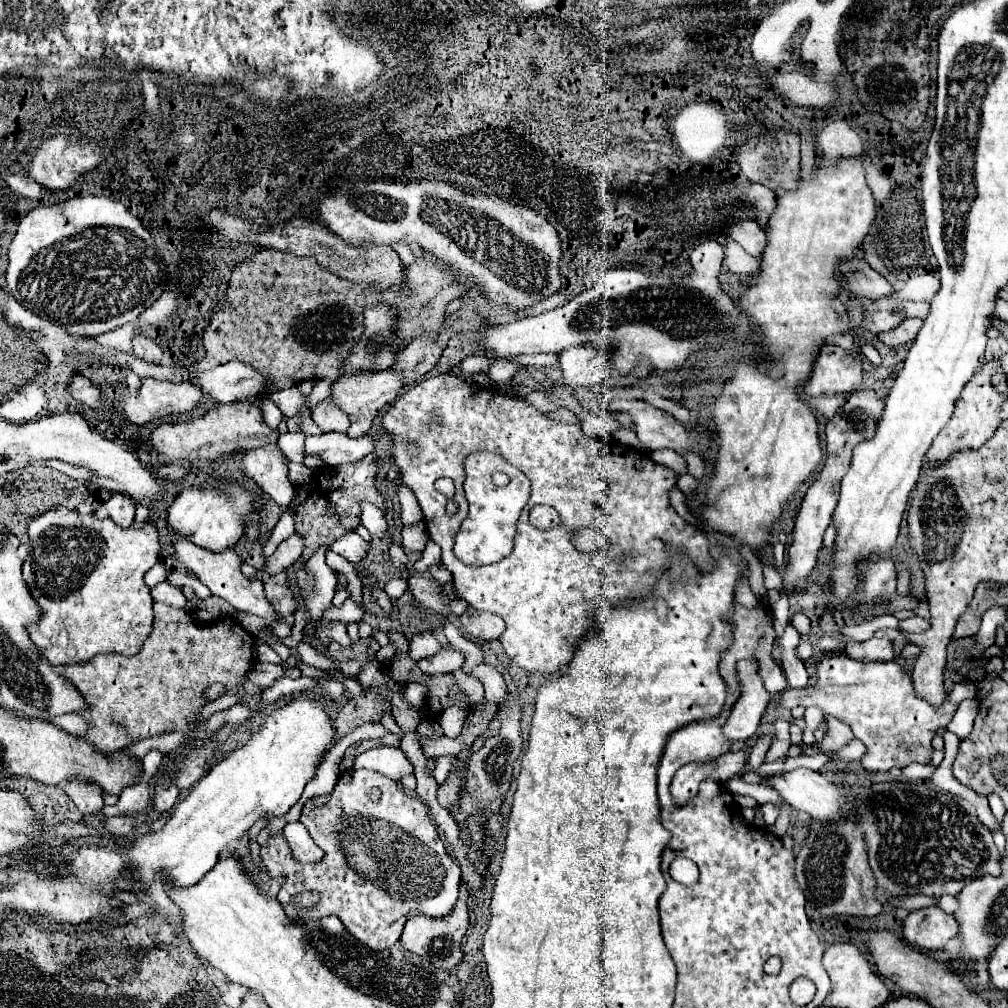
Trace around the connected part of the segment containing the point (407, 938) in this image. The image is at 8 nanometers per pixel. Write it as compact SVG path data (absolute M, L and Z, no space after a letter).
M464 884L460 886L460 898L458 898L458 904L454 906L452 914L448 914L446 918L426 918L426 916L412 916L404 930L402 930L402 936L400 936L400 942L402 942L402 948L416 954L416 956L430 956L430 962L440 968L440 970L452 970L460 958L462 958L462 938L464 938L464 932L468 928L468 890L464 888Z

